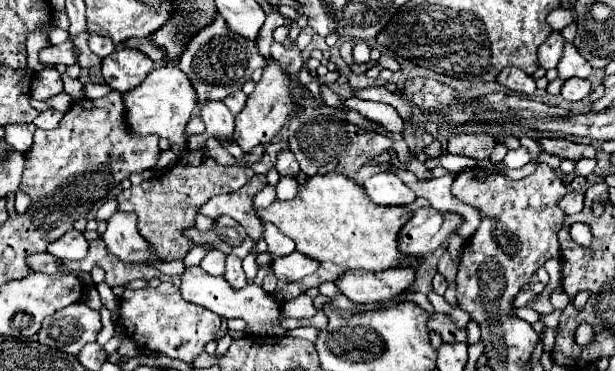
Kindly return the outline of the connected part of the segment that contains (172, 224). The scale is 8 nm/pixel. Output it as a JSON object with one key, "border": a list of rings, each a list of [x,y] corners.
{"border":[[[191,151],[191,163],[179,161],[169,173],[161,177],[153,177],[143,181],[141,185],[133,185],[119,193],[119,211],[133,211],[139,217],[139,233],[149,241],[149,245],[157,251],[159,259],[175,261],[185,259],[185,255],[195,247],[193,241],[185,235],[189,227],[195,227],[197,209],[211,199],[213,195],[233,193],[241,189],[249,177],[253,175],[251,167],[243,165],[219,165],[213,157],[205,155],[203,151]]]}

